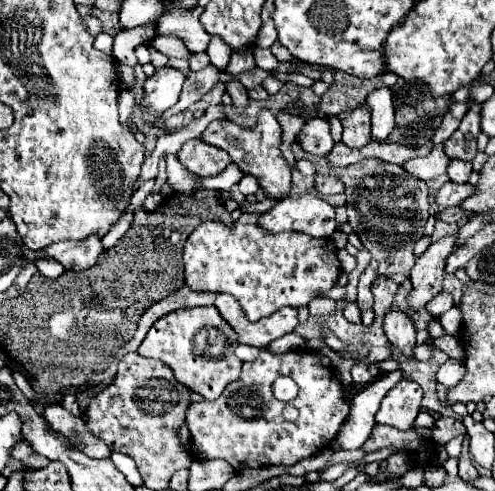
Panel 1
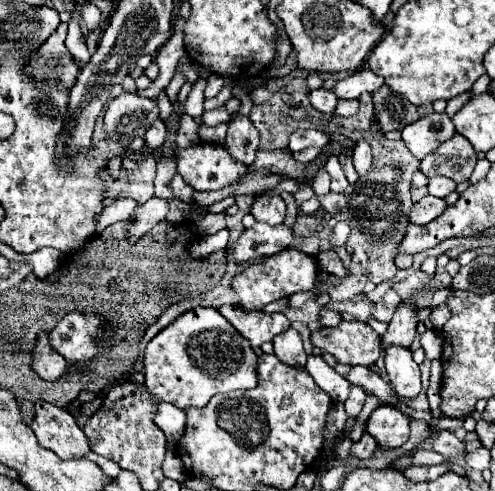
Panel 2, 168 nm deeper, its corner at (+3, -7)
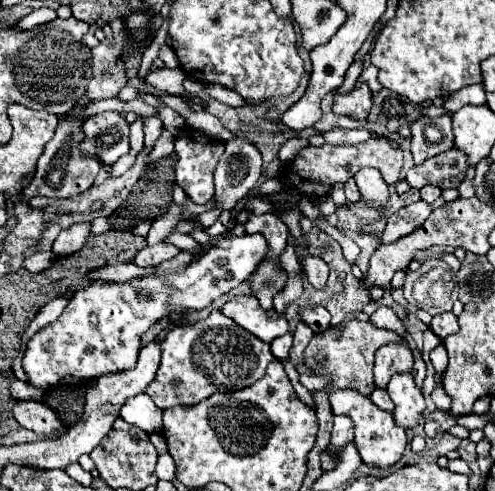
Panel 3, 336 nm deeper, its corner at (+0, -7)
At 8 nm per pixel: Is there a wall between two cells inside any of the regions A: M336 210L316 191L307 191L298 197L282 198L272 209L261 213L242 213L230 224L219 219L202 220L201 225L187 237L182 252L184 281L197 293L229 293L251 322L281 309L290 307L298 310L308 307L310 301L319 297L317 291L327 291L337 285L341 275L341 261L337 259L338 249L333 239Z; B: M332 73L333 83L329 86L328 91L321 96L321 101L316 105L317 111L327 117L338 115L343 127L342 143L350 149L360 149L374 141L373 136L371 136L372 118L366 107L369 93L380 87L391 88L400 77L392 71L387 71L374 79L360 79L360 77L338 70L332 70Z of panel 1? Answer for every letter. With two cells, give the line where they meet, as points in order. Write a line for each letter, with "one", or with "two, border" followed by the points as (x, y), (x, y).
A: two, border (262, 214), (258, 219), (258, 224), (269, 232), (302, 231), (310, 236), (329, 238)
B: two, border (365, 104), (363, 103), (337, 114)

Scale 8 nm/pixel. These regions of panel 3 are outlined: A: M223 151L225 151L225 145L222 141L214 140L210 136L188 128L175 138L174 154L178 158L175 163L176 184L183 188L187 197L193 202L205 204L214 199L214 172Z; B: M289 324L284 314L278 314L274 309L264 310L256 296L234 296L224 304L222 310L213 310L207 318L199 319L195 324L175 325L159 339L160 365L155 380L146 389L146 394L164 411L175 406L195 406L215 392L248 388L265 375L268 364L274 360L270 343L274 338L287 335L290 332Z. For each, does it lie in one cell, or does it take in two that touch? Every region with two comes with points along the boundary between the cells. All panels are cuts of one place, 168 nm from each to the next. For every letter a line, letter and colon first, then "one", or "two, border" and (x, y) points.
A: one
B: two, border (220, 311), (245, 330), (269, 343)

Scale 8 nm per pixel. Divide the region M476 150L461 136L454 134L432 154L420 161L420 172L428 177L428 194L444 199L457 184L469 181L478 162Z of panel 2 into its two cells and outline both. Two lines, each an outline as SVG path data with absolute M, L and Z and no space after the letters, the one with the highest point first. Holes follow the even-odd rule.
M454 134L452 139L440 144L435 152L419 160L418 170L428 178L445 176L455 184L460 184L469 181L479 160L476 153L464 136Z
M434 176L433 178L428 178L427 186L429 195L444 199L450 192L455 190L457 184L451 179L445 178L445 176Z

